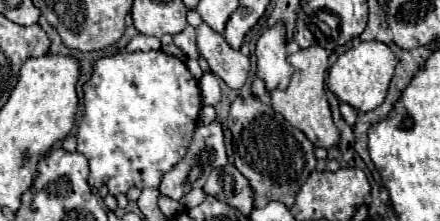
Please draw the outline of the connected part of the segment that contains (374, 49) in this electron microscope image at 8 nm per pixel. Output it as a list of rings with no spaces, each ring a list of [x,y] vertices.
[[[361,42],[357,48],[351,48],[343,54],[339,54],[337,62],[329,68],[327,76],[327,88],[341,100],[353,106],[359,112],[369,112],[375,110],[387,94],[389,82],[393,78],[395,70],[395,56],[389,50],[389,46],[381,42]]]

